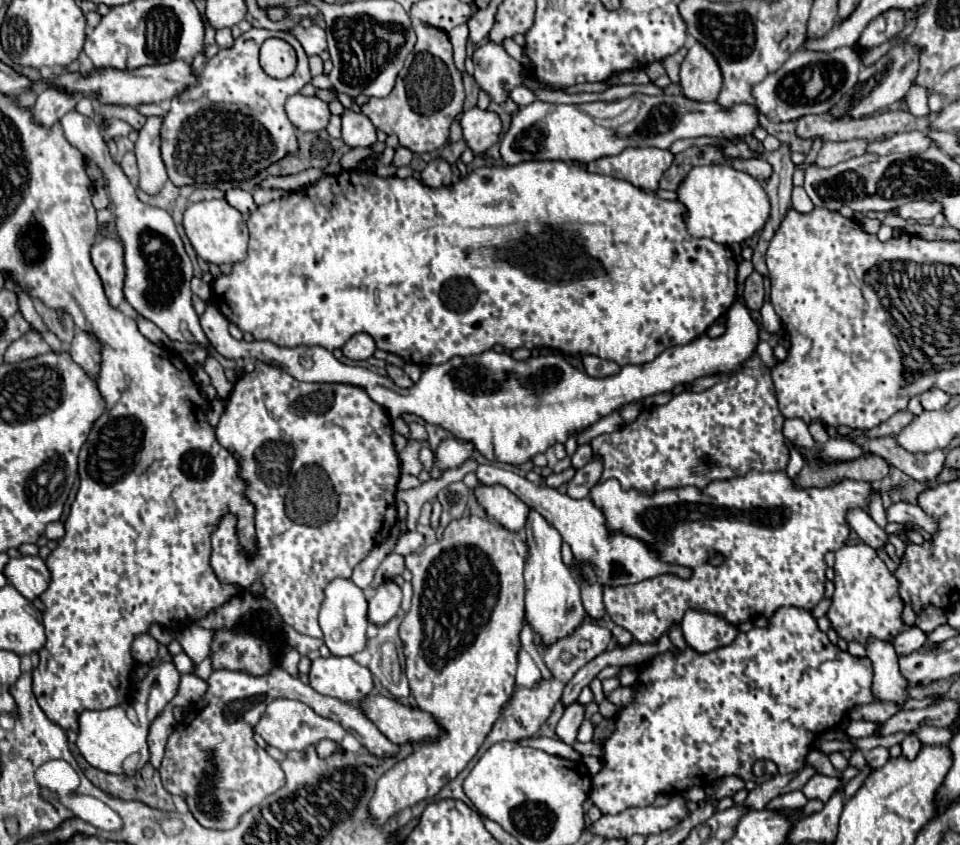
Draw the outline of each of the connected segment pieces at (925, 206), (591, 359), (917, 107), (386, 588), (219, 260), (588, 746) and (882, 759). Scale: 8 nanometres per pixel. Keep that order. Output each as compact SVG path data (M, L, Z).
M914 201L914 203L894 207L892 211L894 211L894 215L898 215L902 219L920 221L920 219L932 219L936 213L940 213L940 205L932 205L928 201Z
M584 355L582 357L584 369L590 377L608 377L608 375L616 375L620 371L620 365L614 361L606 361L594 355Z
M912 85L908 91L908 109L912 115L916 117L928 117L930 109L928 109L928 95L924 93L924 89L920 89L918 85Z
M394 581L382 583L374 597L368 601L368 621L374 625L386 625L392 617L398 615L402 601L402 591Z
M224 199L214 201L200 201L190 203L184 213L184 231L196 251L198 257L202 257L206 263L214 265L234 265L238 261L246 259L248 251L248 227L240 211L230 207Z
M593 741L587 742L587 743L576 742L573 745L573 747L583 757L585 757L585 756L595 756L595 757L602 758L603 752L604 752L602 745L596 744Z
M882 746L873 748L866 754L866 759L871 768L880 768L890 759L889 749Z

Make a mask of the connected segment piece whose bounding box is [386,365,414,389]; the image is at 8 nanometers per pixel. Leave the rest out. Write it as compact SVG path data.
M388 365L388 367L386 367L386 371L388 371L388 375L392 377L392 381L394 381L398 387L408 389L408 387L412 387L412 385L414 385L414 383L410 381L410 377L408 377L400 367L392 367L392 365Z

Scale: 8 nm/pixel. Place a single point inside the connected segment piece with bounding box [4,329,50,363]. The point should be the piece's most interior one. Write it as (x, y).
(31, 345)

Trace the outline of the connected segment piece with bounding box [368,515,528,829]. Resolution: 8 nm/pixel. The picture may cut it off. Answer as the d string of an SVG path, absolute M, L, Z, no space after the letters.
M476 515L452 519L436 543L426 545L420 553L406 555L406 569L412 573L414 587L412 607L400 625L406 675L418 707L432 713L444 733L432 743L416 745L408 759L398 761L378 779L376 791L368 803L370 819L376 827L384 829L388 821L404 807L414 807L416 803L434 797L444 785L456 779L458 773L466 769L468 761L478 753L486 735L498 721L504 703L512 697L520 651L520 631L526 619L526 557L528 545L518 537L518 533L508 531L488 517L482 519Z

